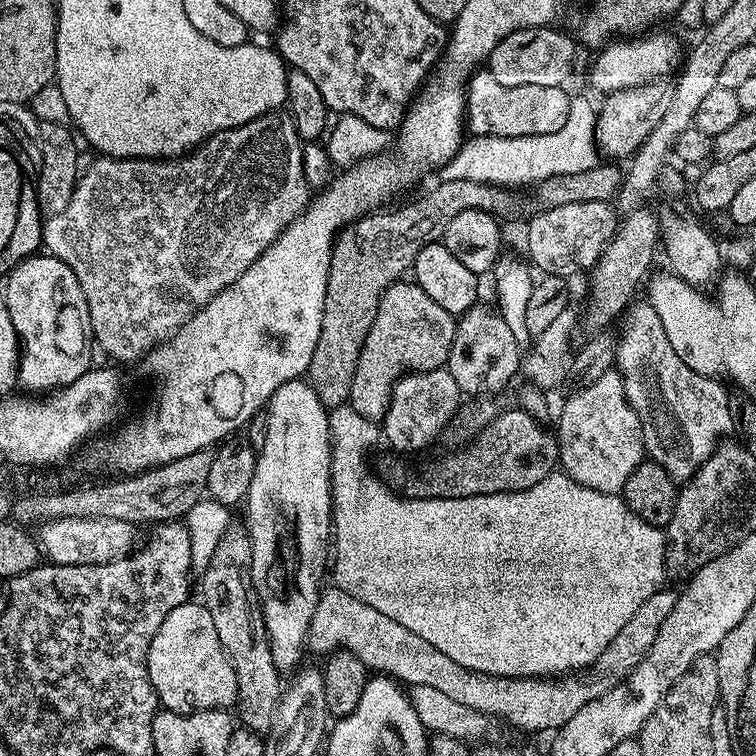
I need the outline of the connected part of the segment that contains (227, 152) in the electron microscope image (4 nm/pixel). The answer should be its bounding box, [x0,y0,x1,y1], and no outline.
[42,110,310,361]

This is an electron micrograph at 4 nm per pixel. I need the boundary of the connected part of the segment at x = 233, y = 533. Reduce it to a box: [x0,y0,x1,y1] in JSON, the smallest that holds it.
[199,527,282,734]

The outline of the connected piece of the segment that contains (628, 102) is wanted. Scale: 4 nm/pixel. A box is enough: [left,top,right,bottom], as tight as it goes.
[596,78,673,162]

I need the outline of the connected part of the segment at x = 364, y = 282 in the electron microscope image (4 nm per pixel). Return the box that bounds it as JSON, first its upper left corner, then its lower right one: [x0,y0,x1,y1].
[306,162,625,410]

